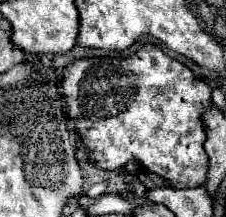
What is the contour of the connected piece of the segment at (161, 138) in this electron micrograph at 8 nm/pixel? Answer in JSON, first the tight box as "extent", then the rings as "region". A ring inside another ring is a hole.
{"extent":[62,44,210,188],"region":[[[144,44],[130,58],[114,64],[102,64],[100,58],[80,58],[74,60],[64,74],[62,92],[66,96],[66,112],[70,118],[78,118],[76,132],[84,138],[92,158],[104,170],[116,170],[126,166],[128,160],[138,158],[144,170],[166,178],[176,188],[194,188],[206,182],[208,156],[204,152],[206,132],[200,114],[210,106],[210,88],[206,82],[196,78],[178,60],[166,56],[156,44]],[[90,82],[102,82],[95,87]]]}

